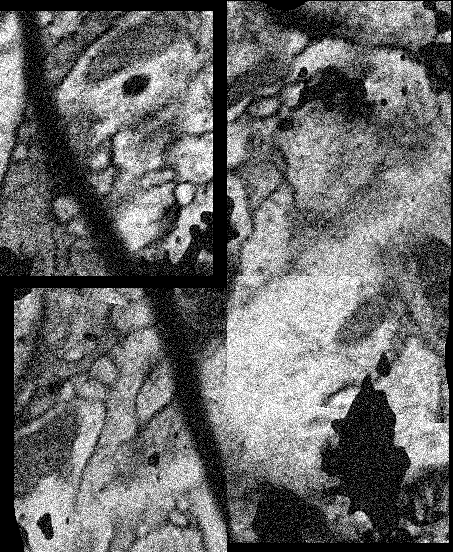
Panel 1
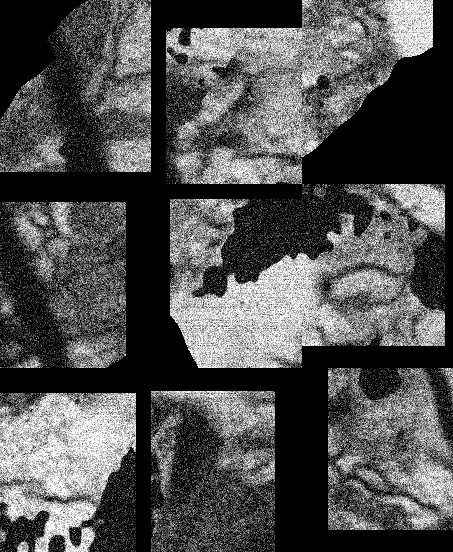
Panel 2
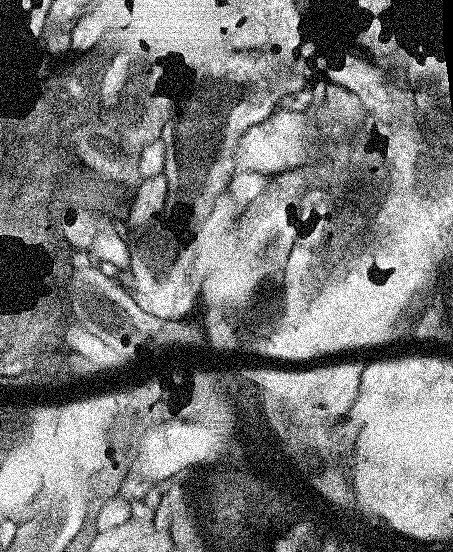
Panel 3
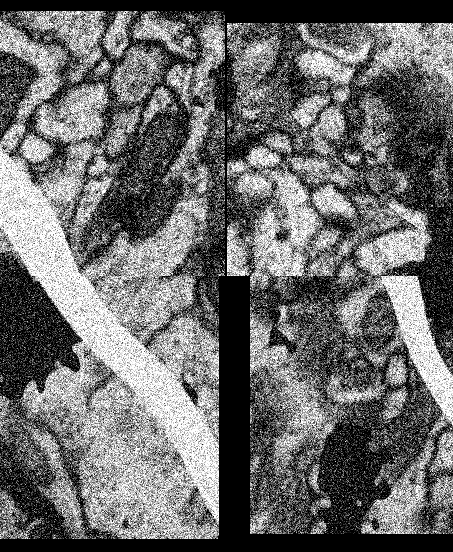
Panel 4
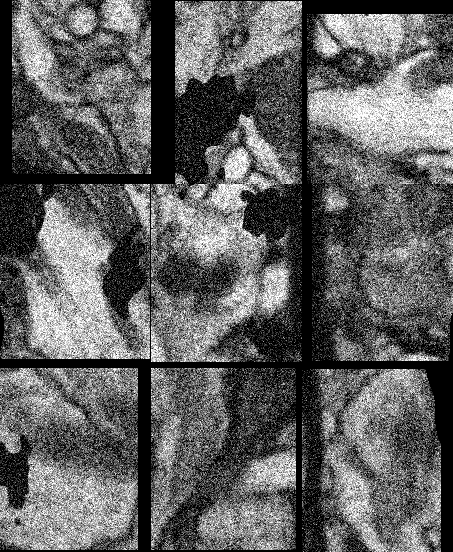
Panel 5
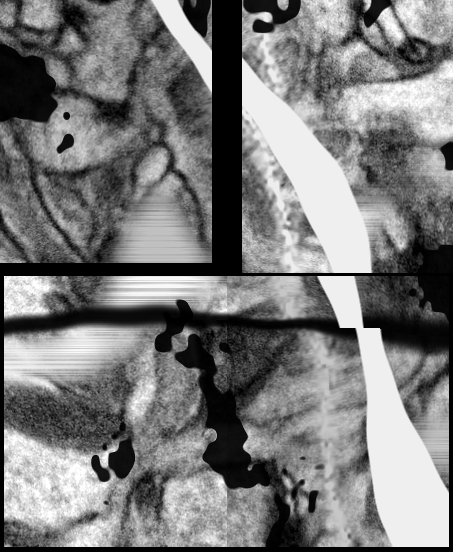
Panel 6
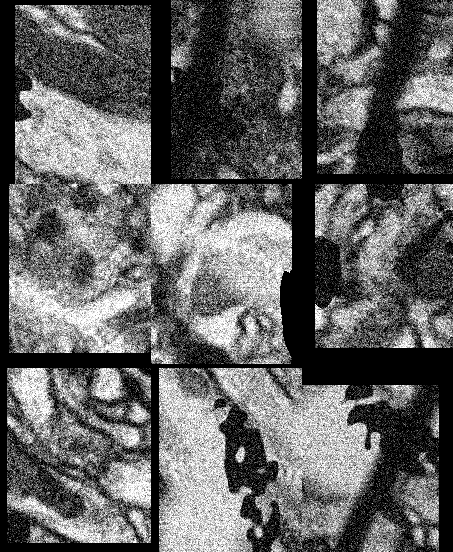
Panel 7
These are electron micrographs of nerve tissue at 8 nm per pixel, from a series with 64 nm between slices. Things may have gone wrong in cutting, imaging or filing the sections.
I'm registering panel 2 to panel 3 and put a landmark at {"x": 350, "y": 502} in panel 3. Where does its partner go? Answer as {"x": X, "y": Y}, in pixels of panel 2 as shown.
{"x": 170, "y": 447}

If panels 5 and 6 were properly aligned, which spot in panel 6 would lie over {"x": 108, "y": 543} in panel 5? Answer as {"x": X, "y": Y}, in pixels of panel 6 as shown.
{"x": 92, "y": 516}

